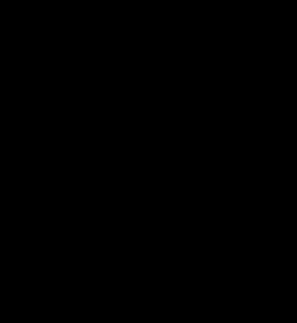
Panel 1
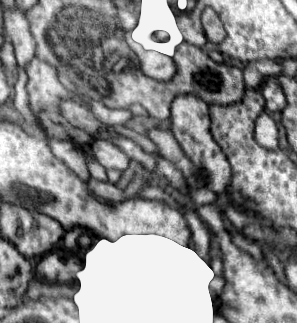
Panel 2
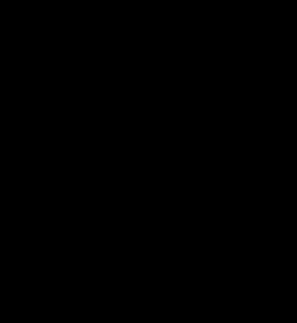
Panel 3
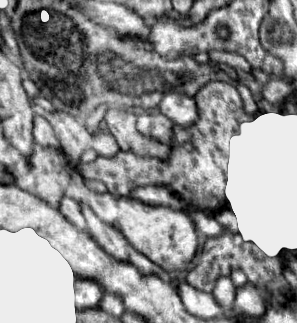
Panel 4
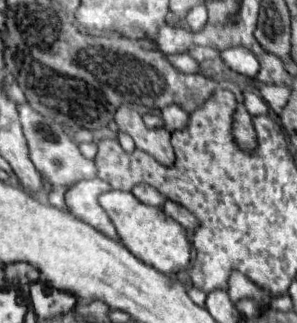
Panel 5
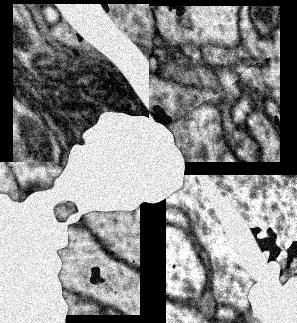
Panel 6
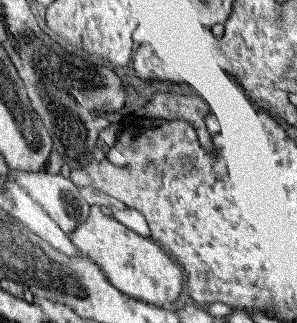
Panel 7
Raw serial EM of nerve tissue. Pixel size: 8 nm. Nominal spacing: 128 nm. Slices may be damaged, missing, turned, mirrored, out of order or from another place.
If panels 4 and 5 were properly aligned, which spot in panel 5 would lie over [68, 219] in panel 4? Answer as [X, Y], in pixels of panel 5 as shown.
[69, 218]

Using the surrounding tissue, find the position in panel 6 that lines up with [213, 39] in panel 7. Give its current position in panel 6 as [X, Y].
[190, 61]

